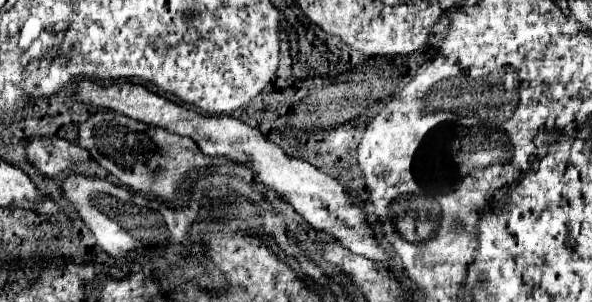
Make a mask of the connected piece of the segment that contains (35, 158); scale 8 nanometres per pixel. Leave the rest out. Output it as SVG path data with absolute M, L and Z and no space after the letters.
M32 137L26 147L26 161L32 163L42 175L58 177L70 165L88 163L90 155L82 147L60 137Z

